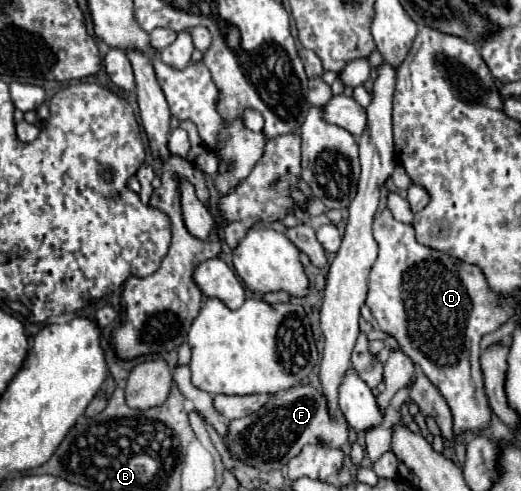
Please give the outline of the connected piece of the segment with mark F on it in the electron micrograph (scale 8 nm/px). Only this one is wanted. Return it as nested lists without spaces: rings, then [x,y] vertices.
[[[295,385],[277,397],[271,397],[259,411],[233,419],[227,425],[225,447],[233,459],[259,471],[283,471],[287,463],[301,453],[305,445],[341,447],[347,441],[345,419],[331,419],[325,397],[311,385]]]

